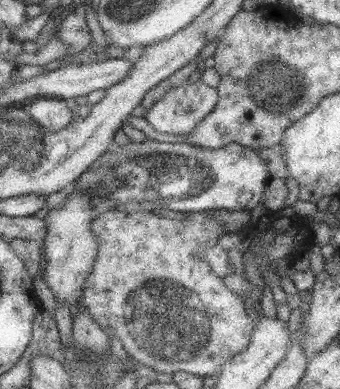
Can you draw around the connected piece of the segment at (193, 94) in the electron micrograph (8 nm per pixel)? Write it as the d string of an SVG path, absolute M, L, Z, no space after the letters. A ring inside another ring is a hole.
M184 80L181 84L170 88L168 93L149 108L143 116L157 132L184 135L191 132L196 124L215 108L219 97L217 88L201 80L193 83Z

